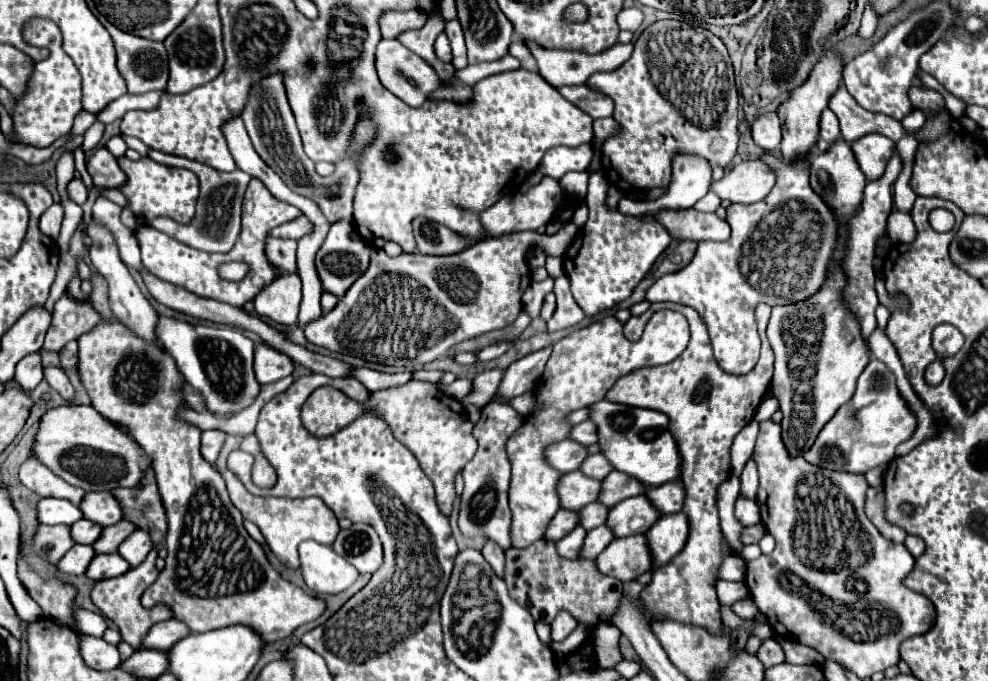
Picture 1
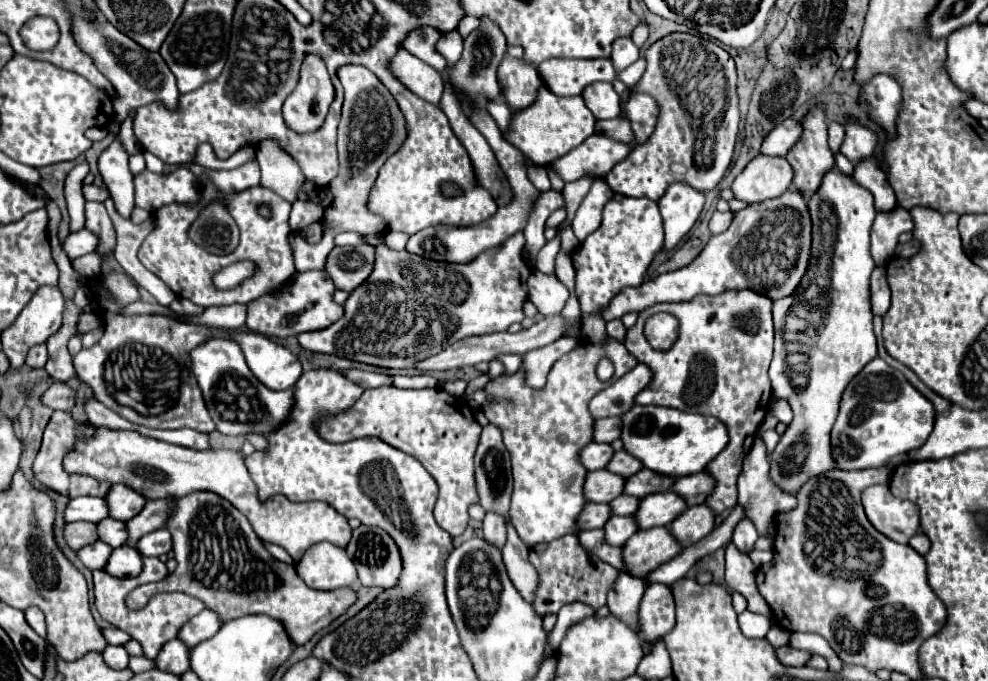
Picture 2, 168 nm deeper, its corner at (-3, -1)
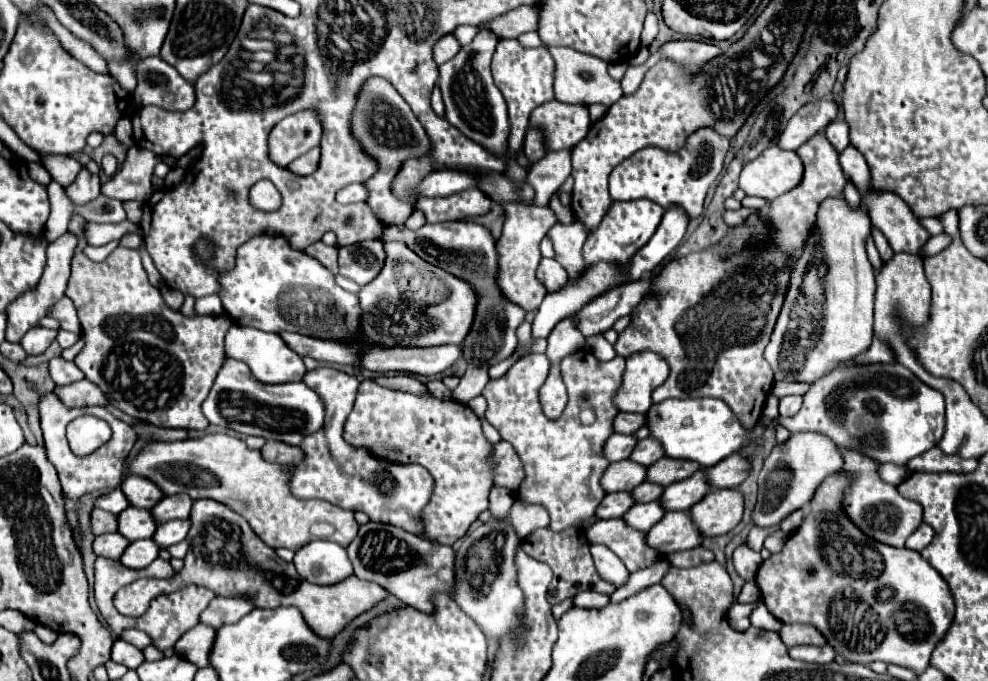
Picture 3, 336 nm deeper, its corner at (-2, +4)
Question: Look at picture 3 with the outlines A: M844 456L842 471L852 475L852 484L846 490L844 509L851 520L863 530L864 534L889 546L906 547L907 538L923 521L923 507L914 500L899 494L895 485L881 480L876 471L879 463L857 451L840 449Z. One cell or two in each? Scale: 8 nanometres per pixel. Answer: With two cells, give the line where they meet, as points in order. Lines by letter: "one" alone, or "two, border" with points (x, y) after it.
A: one

